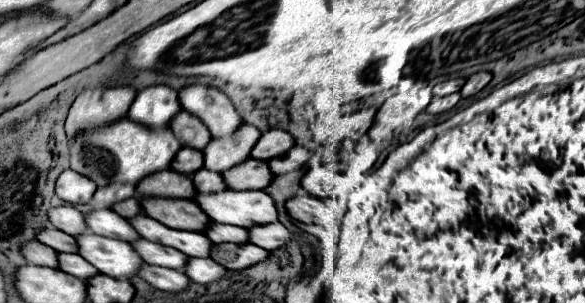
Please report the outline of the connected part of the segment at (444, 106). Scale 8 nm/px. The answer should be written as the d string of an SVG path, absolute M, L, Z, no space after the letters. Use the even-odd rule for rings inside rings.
M451 96L449 100L447 100L447 98L435 98L435 100L429 104L427 112L429 112L429 114L441 114L441 112L453 110L455 104L457 104L457 102L455 102L455 96Z

